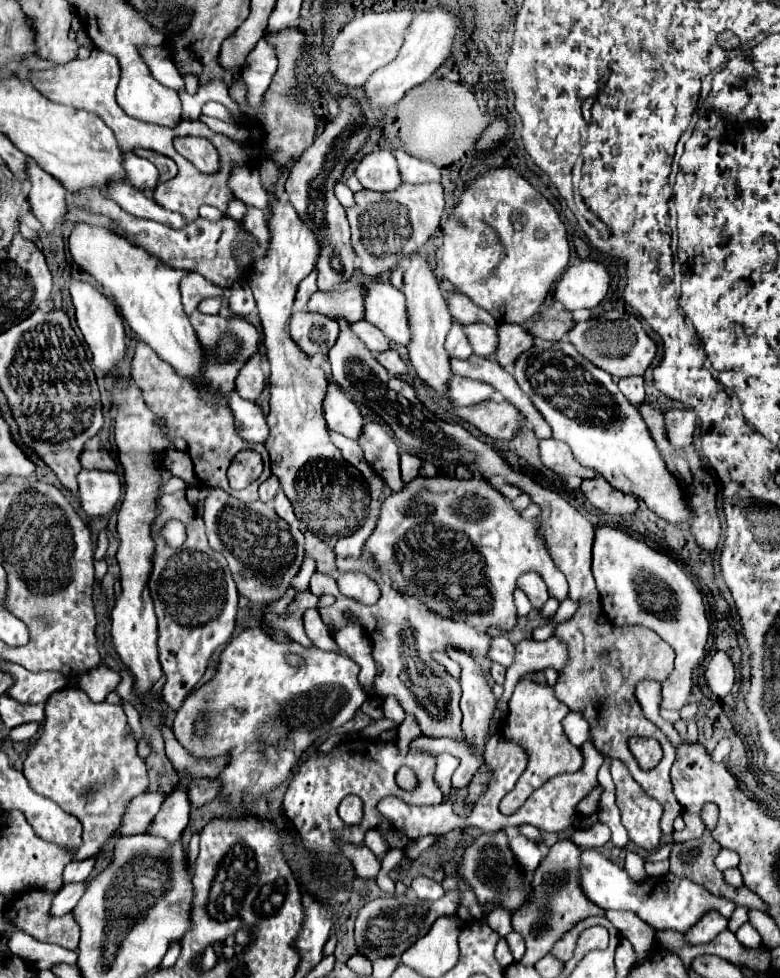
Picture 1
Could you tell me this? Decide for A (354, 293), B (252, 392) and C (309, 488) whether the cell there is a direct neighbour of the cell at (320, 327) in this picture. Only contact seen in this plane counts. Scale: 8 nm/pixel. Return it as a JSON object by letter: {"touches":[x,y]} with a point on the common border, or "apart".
{"A":{"touches":[322,313]},"B":"apart","C":{"touches":[295,340]}}

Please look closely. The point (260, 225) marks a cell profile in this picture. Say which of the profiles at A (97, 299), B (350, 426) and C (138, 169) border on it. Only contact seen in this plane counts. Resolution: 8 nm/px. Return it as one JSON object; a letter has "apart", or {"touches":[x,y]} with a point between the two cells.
{"A":"apart","B":"apart","C":"apart"}

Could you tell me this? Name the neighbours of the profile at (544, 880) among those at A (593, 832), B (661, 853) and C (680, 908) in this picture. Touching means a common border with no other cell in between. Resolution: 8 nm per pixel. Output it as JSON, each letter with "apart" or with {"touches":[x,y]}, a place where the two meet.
{"A":{"touches":[575,844]},"B":"apart","C":{"touches":[583,888]}}

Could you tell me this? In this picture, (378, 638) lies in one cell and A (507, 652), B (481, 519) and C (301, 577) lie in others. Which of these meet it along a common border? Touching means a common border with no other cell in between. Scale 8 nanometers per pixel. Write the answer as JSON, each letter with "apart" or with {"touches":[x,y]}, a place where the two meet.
{"A":{"touches":[489,646]},"B":{"touches":[451,618]},"C":{"touches":[309,580]}}

